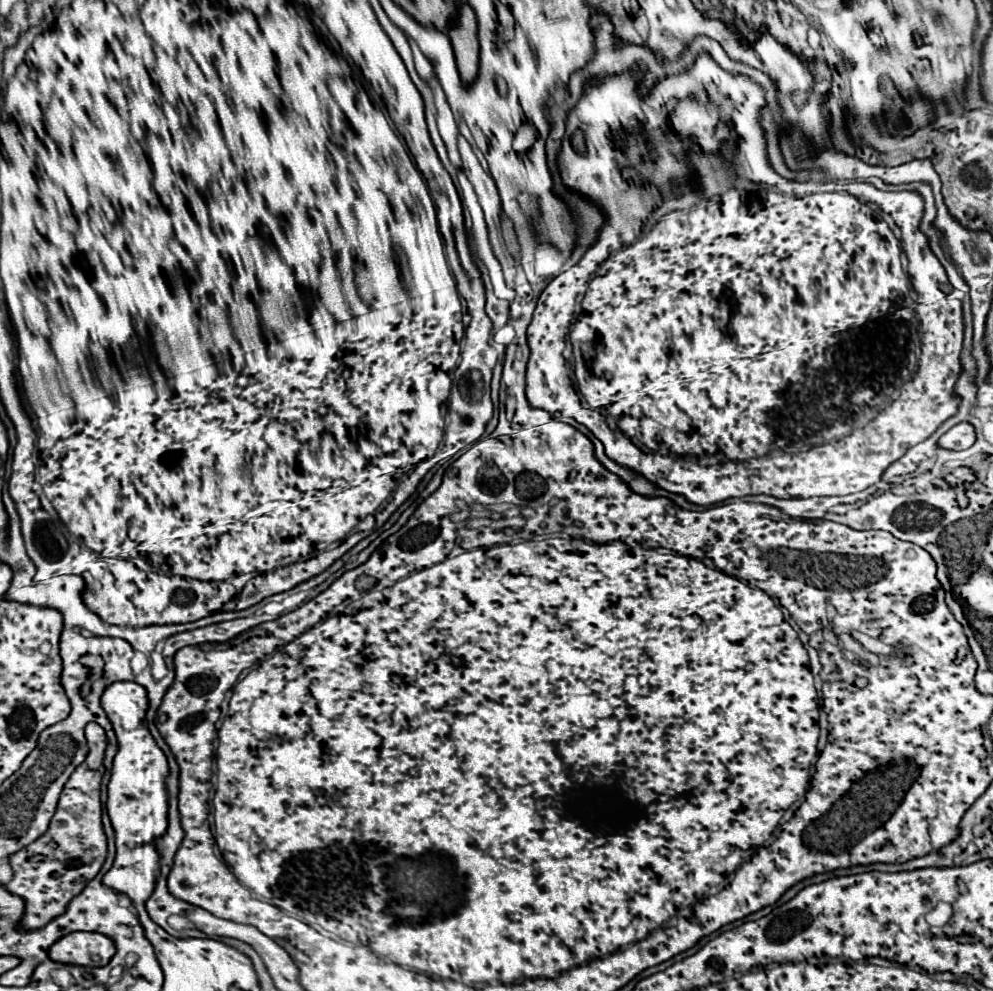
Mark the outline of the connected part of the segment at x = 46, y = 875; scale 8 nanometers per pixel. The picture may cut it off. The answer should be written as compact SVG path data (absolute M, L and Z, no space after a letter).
M89 723L85 727L85 737L89 745L87 759L73 771L61 797L51 825L39 841L11 855L15 877L7 883L7 889L25 899L23 929L39 929L63 915L69 901L77 897L85 885L99 873L107 855L107 837L101 823L101 779L105 773L103 757L107 749L107 737L99 723Z

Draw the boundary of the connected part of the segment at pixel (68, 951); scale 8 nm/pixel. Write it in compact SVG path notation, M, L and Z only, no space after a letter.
M69 933L61 937L51 949L49 957L59 963L101 967L115 955L115 943L101 933Z

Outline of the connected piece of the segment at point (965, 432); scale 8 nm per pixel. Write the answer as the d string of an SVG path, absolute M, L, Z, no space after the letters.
M959 423L955 427L951 427L941 439L939 445L945 449L953 449L953 451L961 451L967 449L975 443L977 435L975 435L975 427L971 423Z

